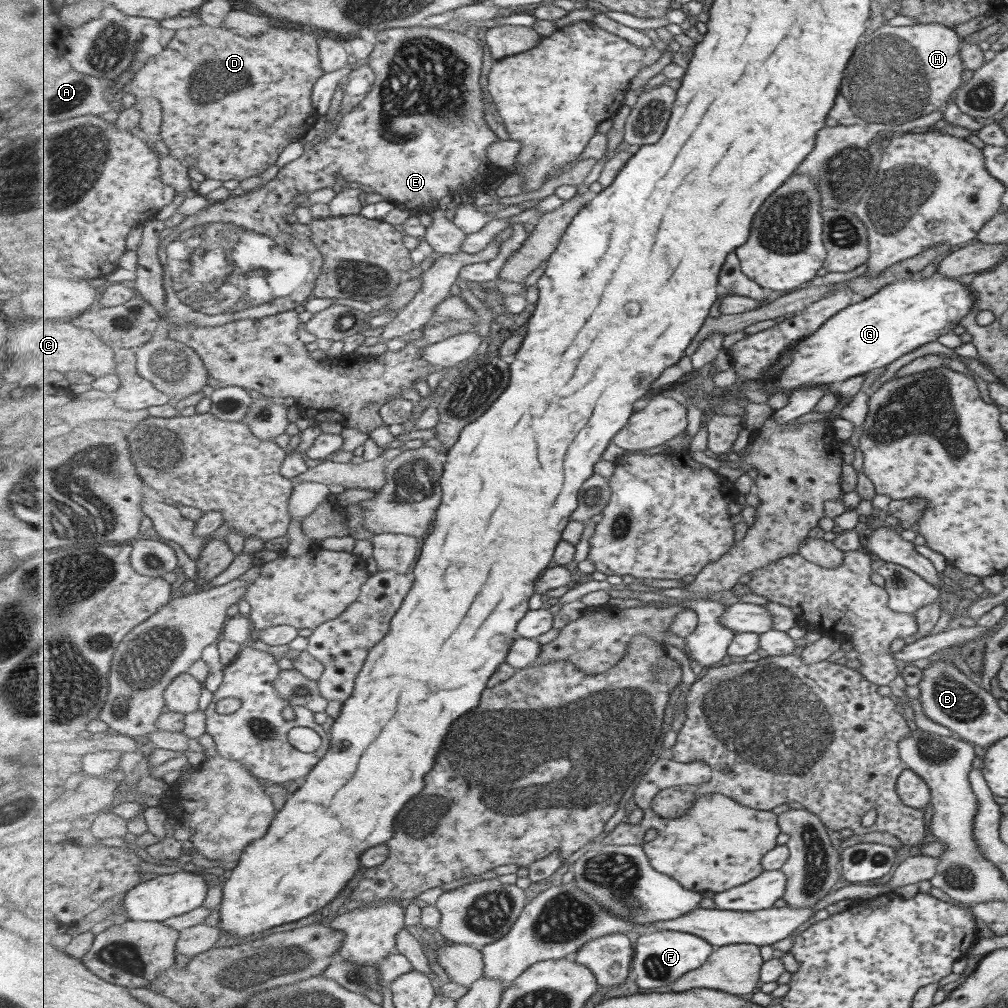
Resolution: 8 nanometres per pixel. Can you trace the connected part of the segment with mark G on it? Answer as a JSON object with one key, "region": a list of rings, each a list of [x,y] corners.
{"region":[[[936,271],[931,277],[916,276],[913,279],[894,281],[861,302],[850,304],[837,312],[812,336],[802,339],[797,346],[788,351],[784,369],[772,382],[772,390],[798,390],[828,384],[836,387],[844,380],[859,374],[867,374],[878,368],[887,367],[905,354],[920,348],[939,336],[950,333],[958,326],[958,321],[966,316],[976,304],[977,295],[968,285],[969,279],[950,278]]]}

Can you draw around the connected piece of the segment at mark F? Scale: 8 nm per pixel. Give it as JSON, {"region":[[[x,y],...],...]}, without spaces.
{"region":[[[652,931],[642,934],[637,940],[633,972],[638,986],[642,988],[662,988],[670,986],[690,971],[697,971],[712,958],[715,946],[709,940],[691,932]]]}

